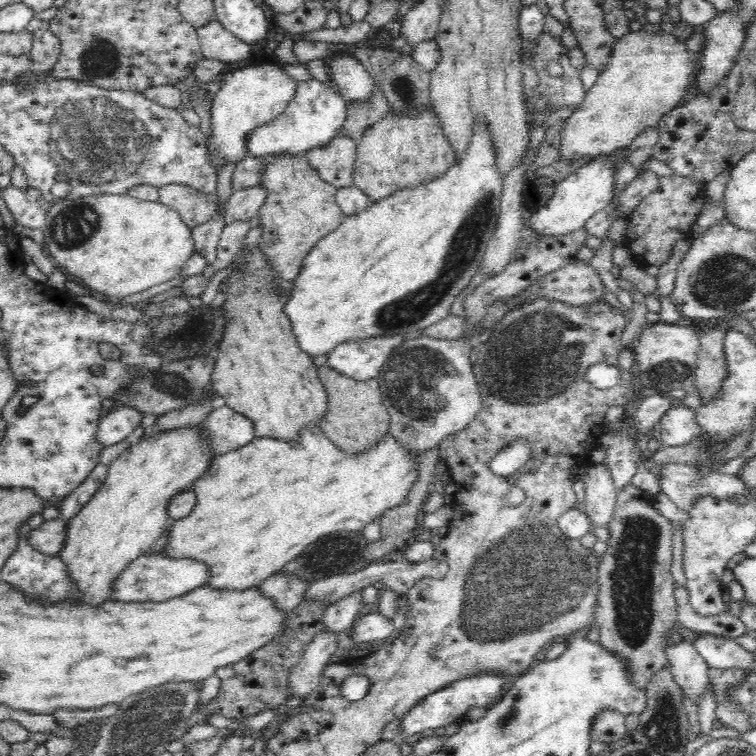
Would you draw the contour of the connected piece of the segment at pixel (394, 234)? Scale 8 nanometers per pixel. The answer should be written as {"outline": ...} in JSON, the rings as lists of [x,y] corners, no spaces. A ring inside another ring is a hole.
{"outline":[[[479,118],[476,120],[474,127],[475,134],[467,153],[464,154],[464,158],[458,164],[454,164],[450,170],[446,170],[444,178],[436,178],[432,184],[402,188],[392,196],[386,196],[386,198],[374,202],[372,206],[368,206],[360,214],[345,217],[336,230],[329,232],[316,244],[313,244],[301,264],[300,276],[294,280],[294,287],[288,291],[284,303],[285,313],[290,319],[294,336],[302,351],[307,352],[310,356],[322,356],[322,354],[332,352],[336,345],[344,344],[348,340],[366,340],[366,338],[372,338],[372,336],[405,335],[407,332],[412,332],[412,330],[422,330],[432,326],[432,324],[436,324],[442,318],[450,315],[450,306],[452,306],[454,300],[470,284],[476,272],[479,272],[487,243],[496,230],[503,198],[504,176],[501,176],[497,171],[496,151],[492,147],[492,135],[488,133],[485,122],[479,120]]]}

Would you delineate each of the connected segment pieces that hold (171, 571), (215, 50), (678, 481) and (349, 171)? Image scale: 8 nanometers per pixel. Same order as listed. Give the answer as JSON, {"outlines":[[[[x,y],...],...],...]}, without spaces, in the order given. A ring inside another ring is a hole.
{"outlines":[[[[166,550],[148,552],[128,564],[126,570],[116,578],[112,586],[110,598],[122,602],[155,602],[160,604],[165,600],[182,596],[195,588],[204,586],[209,579],[209,568],[203,562],[192,559],[170,559],[166,557]]],[[[217,19],[198,28],[197,34],[203,58],[235,66],[250,57],[250,45],[225,30]]],[[[666,464],[653,471],[662,491],[679,507],[704,495],[730,502],[740,501],[749,490],[738,475],[715,474],[697,465]]],[[[346,135],[339,136],[327,146],[304,154],[318,174],[336,188],[354,185],[353,168],[357,145]]]]}

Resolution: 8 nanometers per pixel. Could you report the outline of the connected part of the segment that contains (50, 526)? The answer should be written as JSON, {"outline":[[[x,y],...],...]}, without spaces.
{"outline":[[[60,517],[45,520],[39,528],[30,530],[28,545],[46,555],[60,554],[66,542],[66,534],[68,534],[67,525],[67,522],[61,520]]]}

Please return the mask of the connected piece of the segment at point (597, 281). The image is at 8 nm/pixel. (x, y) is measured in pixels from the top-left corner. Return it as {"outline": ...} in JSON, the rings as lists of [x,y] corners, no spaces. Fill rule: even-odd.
{"outline":[[[576,258],[574,262],[544,276],[538,284],[534,284],[534,290],[537,287],[541,289],[536,299],[554,299],[574,306],[605,301],[603,296],[607,290],[593,266]]]}

